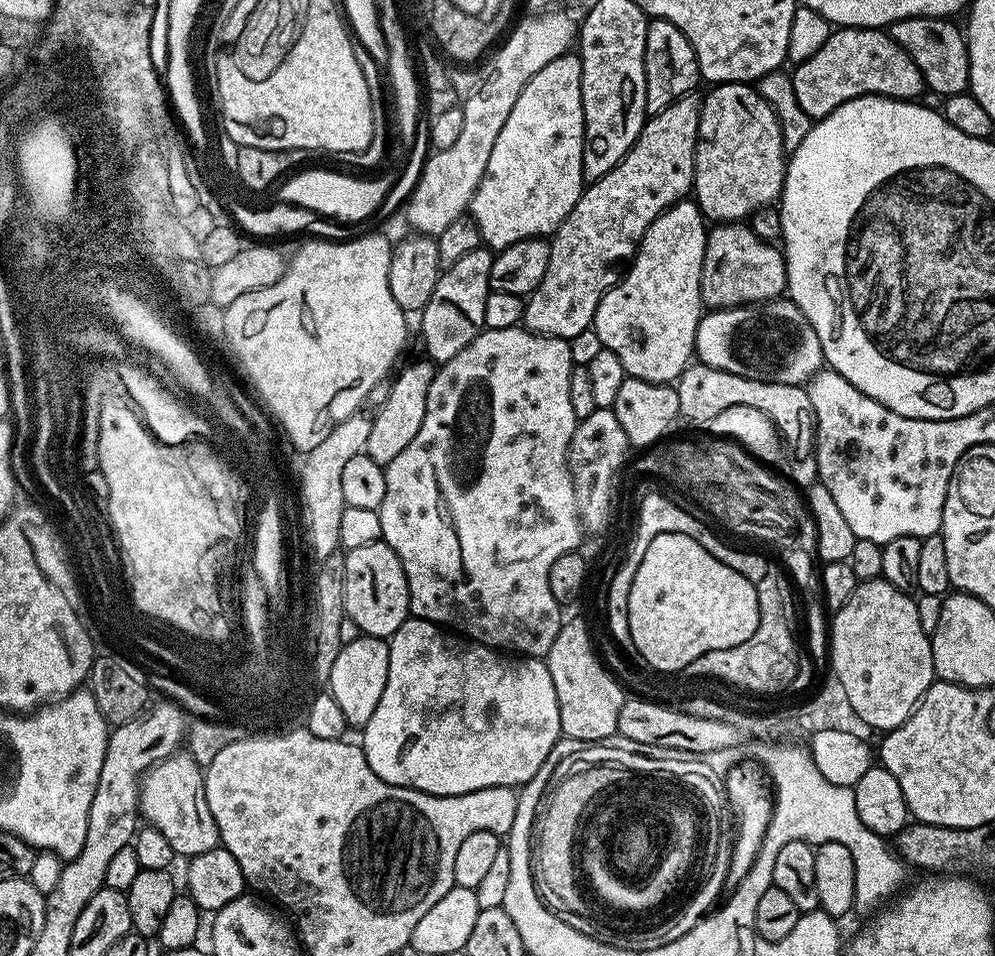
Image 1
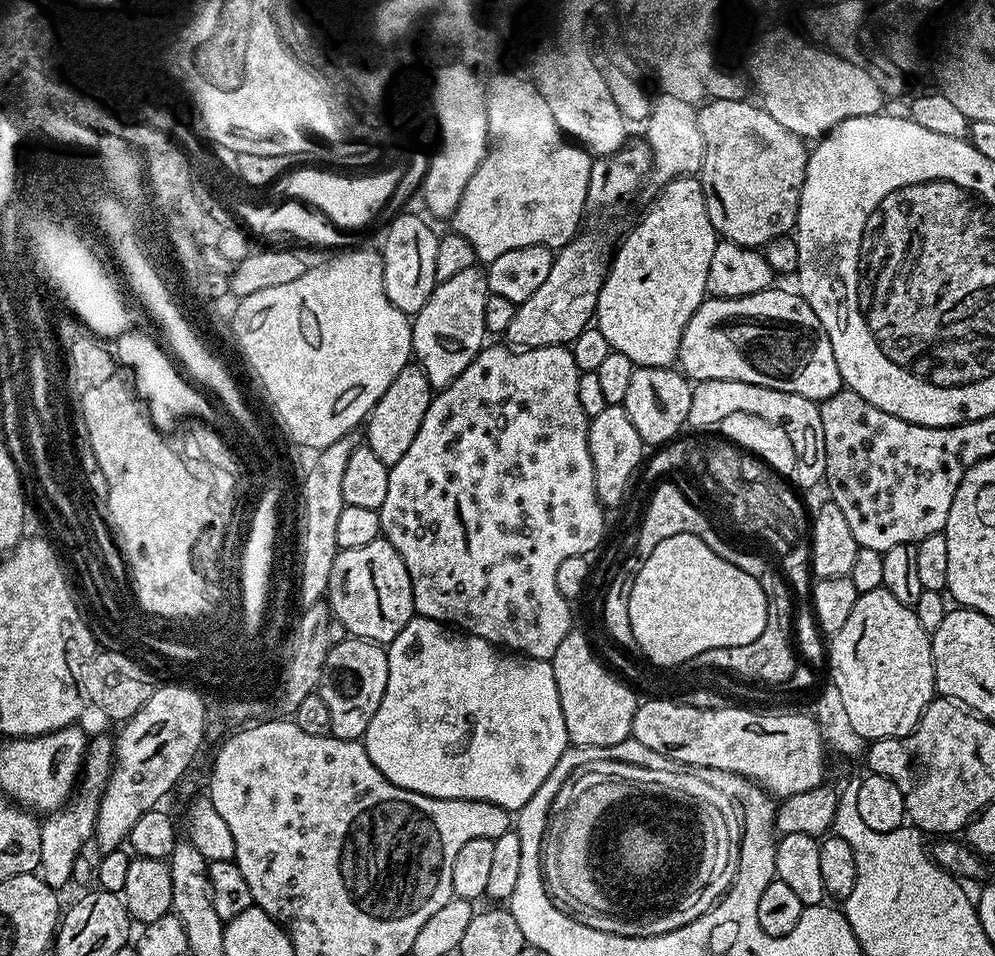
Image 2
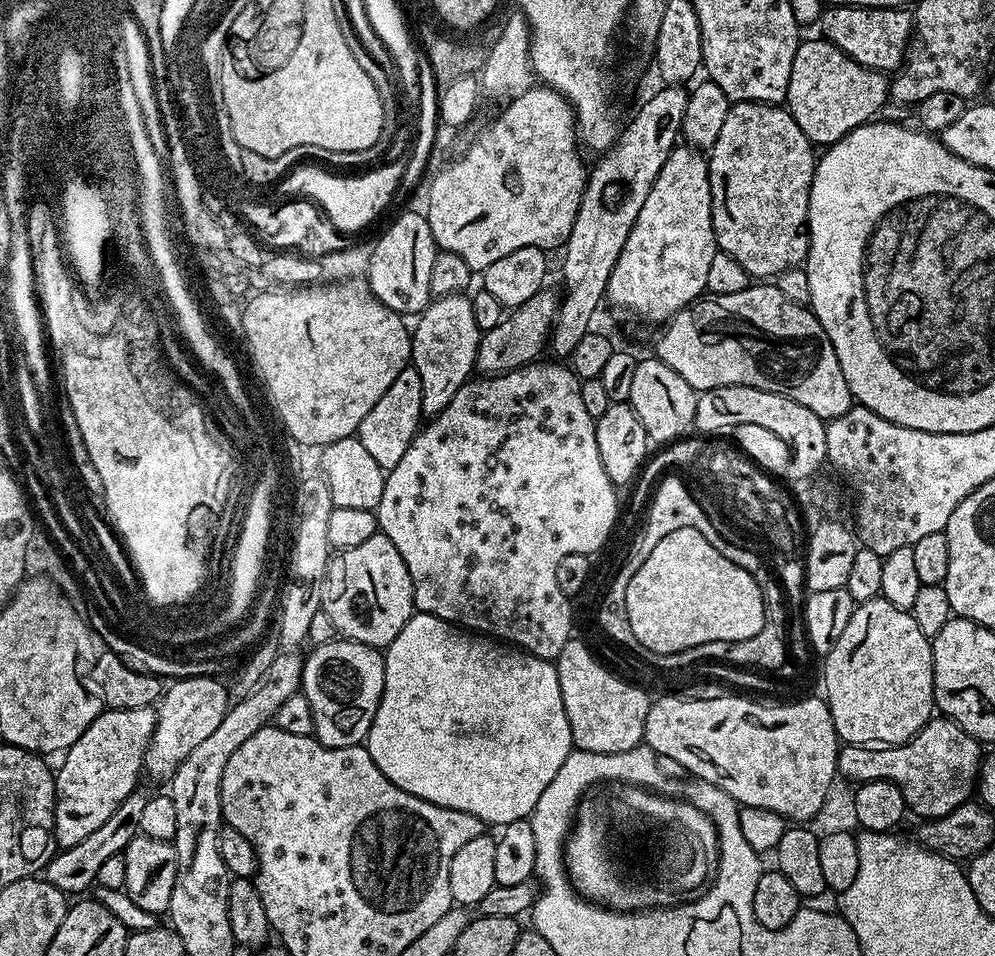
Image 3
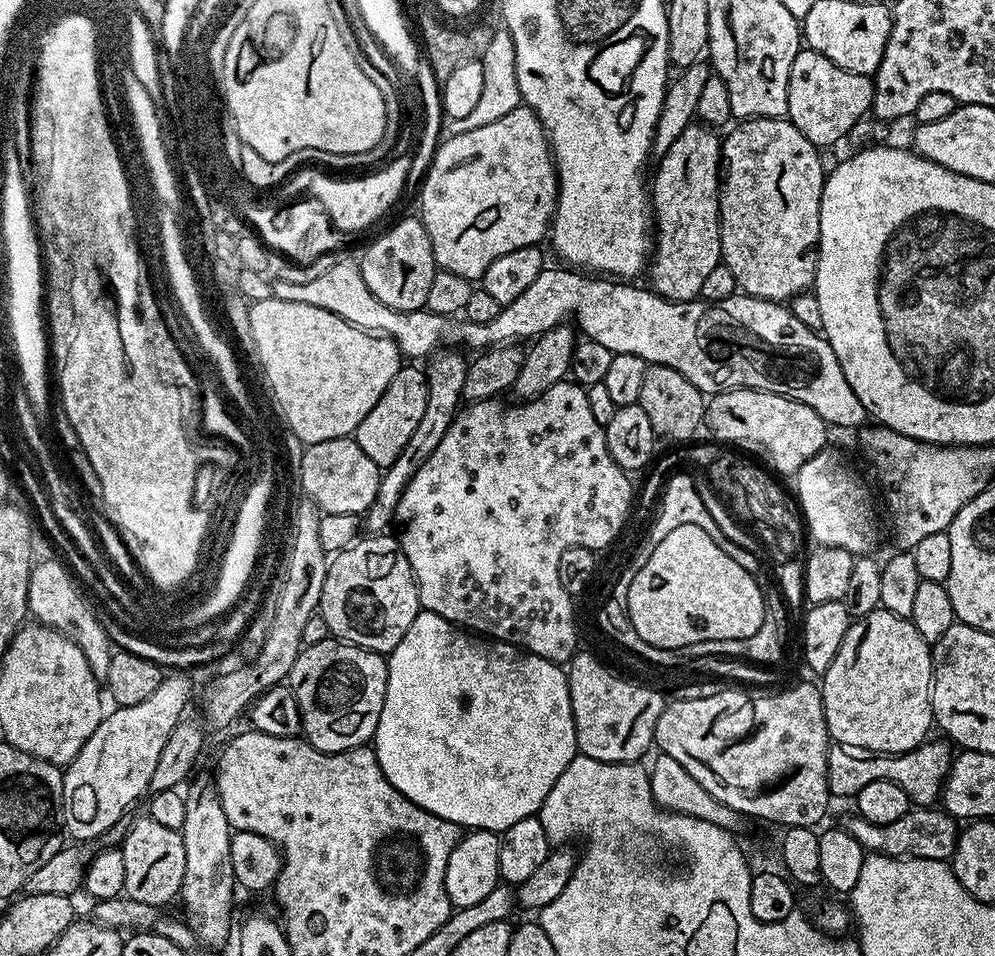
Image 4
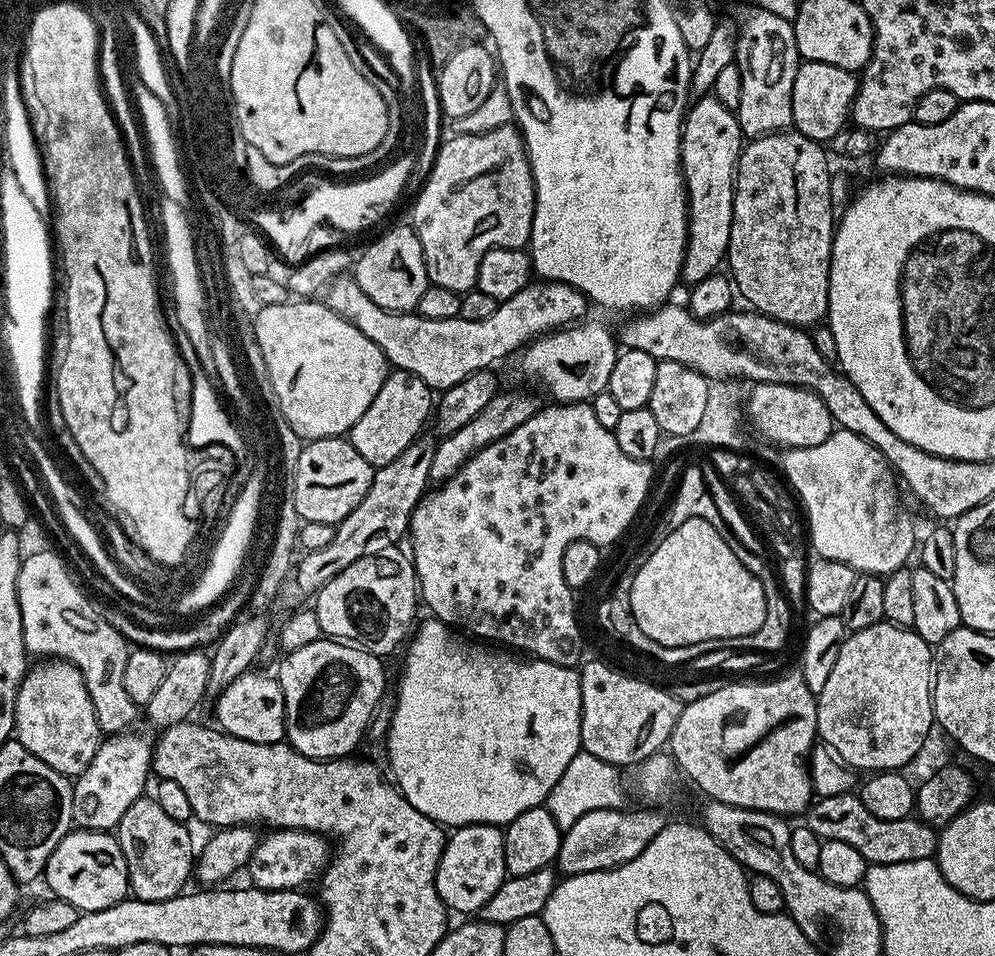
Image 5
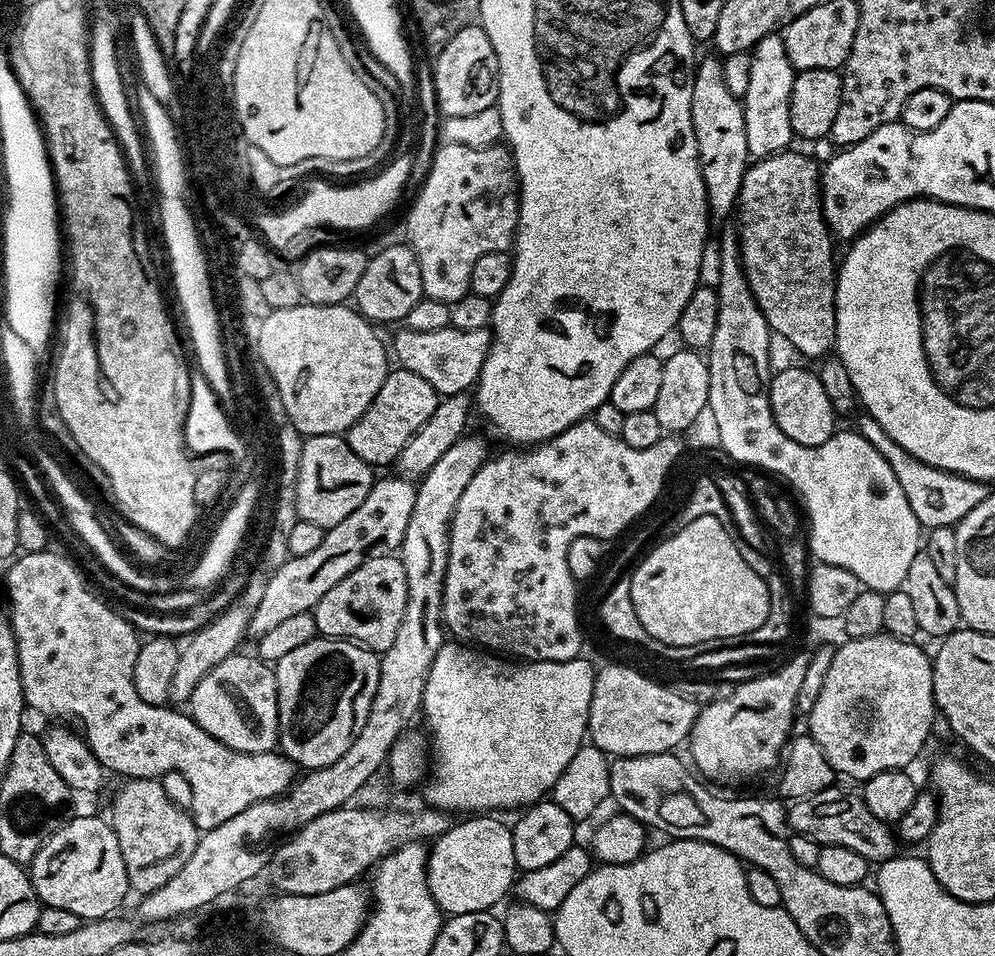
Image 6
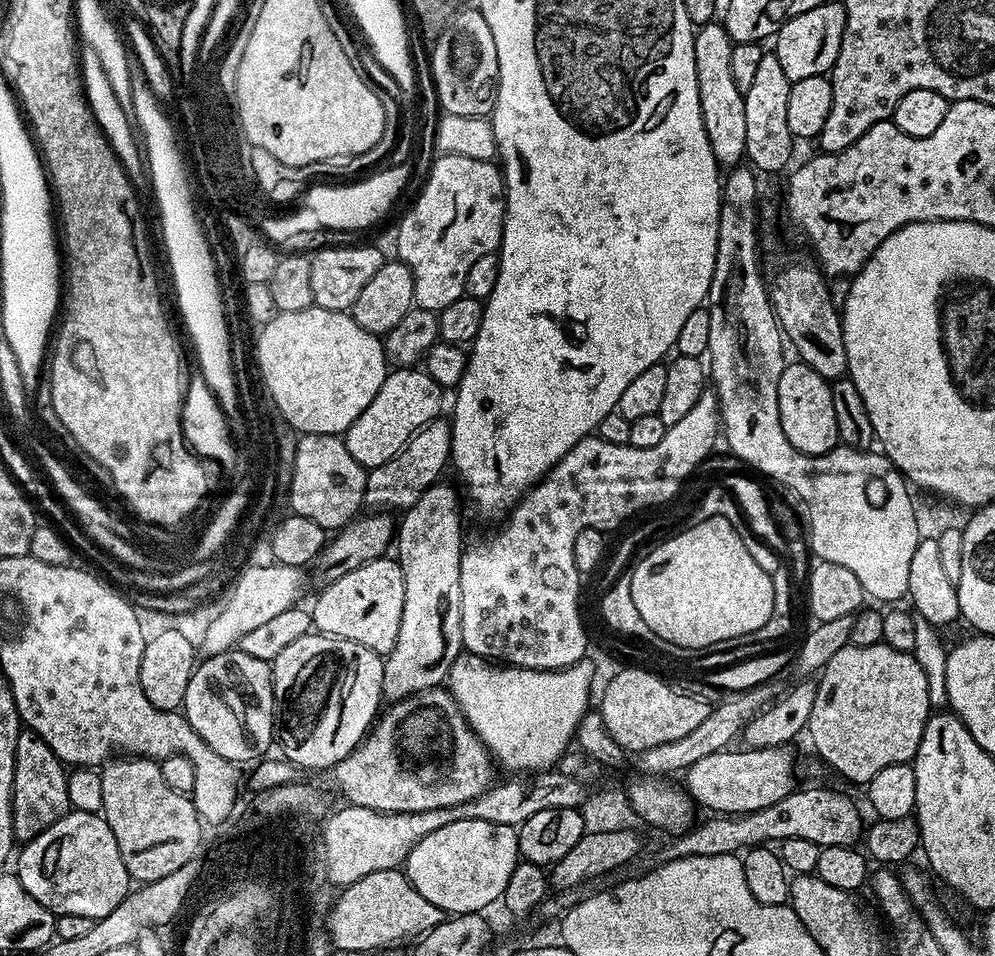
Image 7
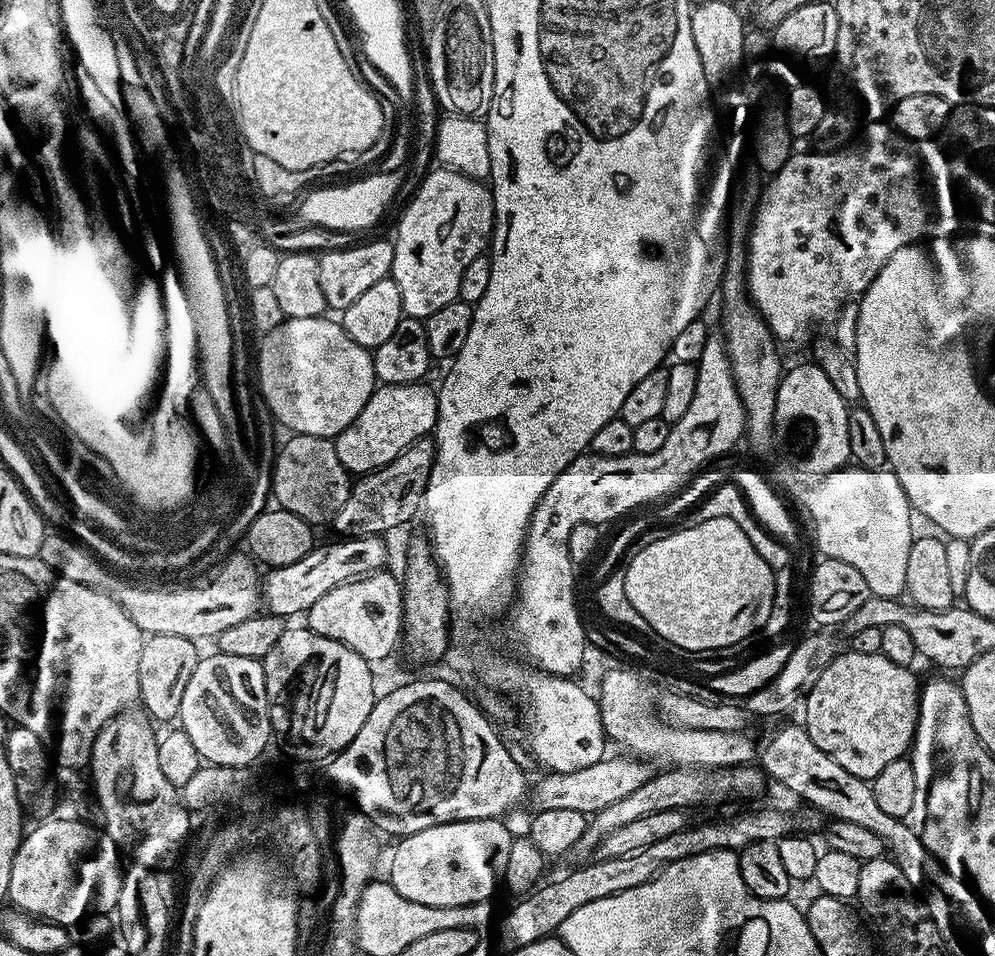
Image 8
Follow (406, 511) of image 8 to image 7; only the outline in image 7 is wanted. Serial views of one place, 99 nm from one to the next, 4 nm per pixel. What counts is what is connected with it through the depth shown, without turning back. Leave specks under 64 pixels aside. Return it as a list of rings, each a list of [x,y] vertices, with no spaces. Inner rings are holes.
[[[437,418],[422,426],[406,442],[403,450],[390,462],[367,469],[364,504],[372,510],[403,510],[414,506],[431,484],[437,483],[452,459],[452,425],[447,419]]]

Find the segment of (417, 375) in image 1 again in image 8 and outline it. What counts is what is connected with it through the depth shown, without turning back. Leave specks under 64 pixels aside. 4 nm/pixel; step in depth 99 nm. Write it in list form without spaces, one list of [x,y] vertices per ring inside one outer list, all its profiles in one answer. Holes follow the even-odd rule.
[[[427,383],[390,386],[380,384],[376,391],[362,406],[358,418],[346,426],[334,443],[338,462],[349,474],[373,472],[398,458],[415,440],[425,439],[436,427],[438,414],[438,392],[435,387],[427,388]]]

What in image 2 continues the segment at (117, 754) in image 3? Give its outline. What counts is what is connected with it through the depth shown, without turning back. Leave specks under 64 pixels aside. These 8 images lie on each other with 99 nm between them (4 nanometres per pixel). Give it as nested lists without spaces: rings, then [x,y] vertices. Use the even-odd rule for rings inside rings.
[[[92,736],[88,745],[88,754],[84,758],[84,771],[74,795],[63,808],[57,808],[40,825],[42,854],[40,855],[39,875],[51,888],[63,889],[62,886],[72,876],[76,868],[76,859],[84,848],[84,843],[93,839],[96,831],[96,819],[100,809],[100,800],[112,777],[114,767],[114,740],[108,736]]]

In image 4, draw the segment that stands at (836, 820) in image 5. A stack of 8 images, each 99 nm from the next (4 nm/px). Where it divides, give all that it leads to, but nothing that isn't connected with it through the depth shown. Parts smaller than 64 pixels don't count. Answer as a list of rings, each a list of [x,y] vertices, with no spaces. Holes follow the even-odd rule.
[[[912,806],[906,814],[902,814],[902,818],[898,818],[898,822],[885,824],[871,824],[859,814],[852,814],[846,821],[846,827],[865,853],[877,856],[913,856],[945,862],[951,861],[961,833],[958,821],[940,806]]]

